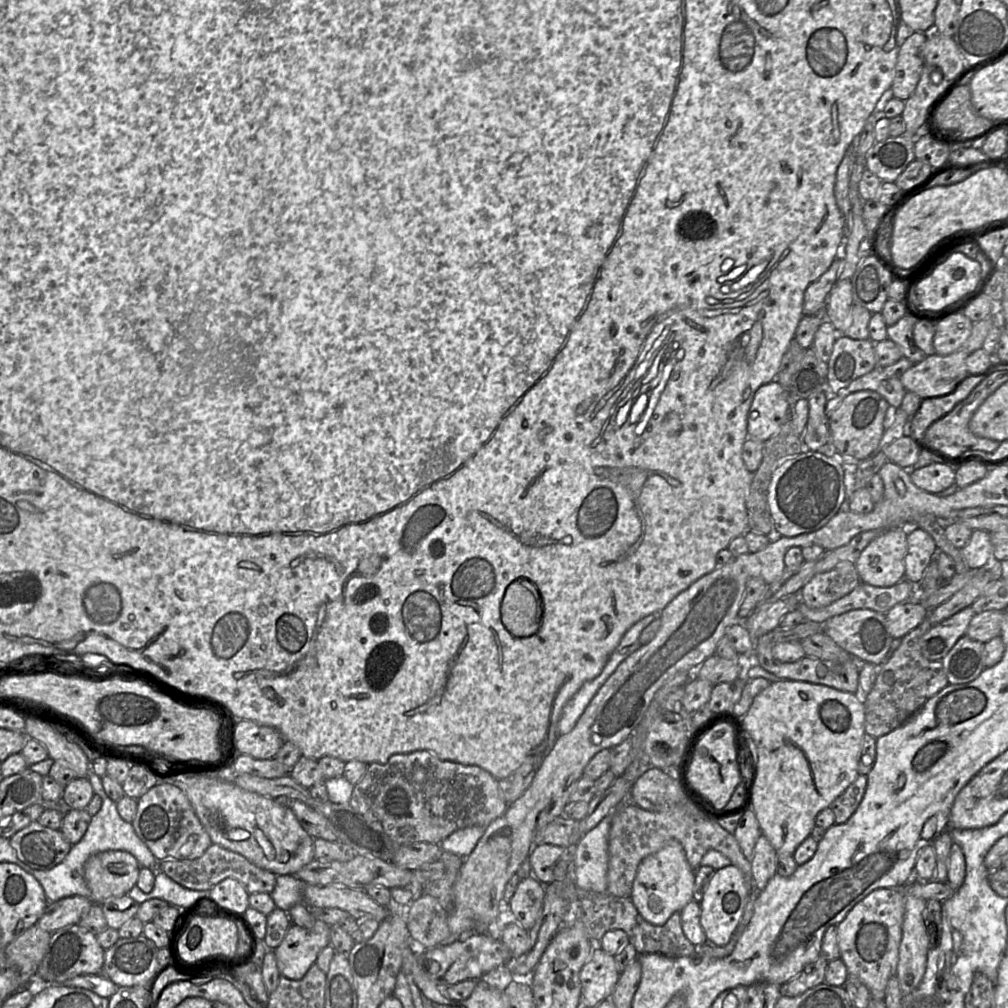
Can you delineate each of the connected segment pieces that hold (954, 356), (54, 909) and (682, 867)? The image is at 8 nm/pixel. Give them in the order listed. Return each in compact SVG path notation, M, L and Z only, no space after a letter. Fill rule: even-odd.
M994 314L986 319L973 322L972 332L966 342L957 351L949 355L933 354L913 364L900 376L900 381L907 392L917 394L921 399L945 396L953 392L956 387L969 375L966 358L975 350L982 348L988 331L995 321Z
M74 895L48 903L37 924L41 929L53 933L63 927L78 924L91 908L90 897Z
M677 840L668 841L660 850L645 857L637 868L630 898L640 915L650 924L663 926L670 916L693 899L695 871Z

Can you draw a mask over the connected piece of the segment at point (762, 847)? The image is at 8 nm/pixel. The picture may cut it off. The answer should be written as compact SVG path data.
M761 834L754 847L751 861L752 878L757 891L763 890L769 880L777 873L776 855L776 850Z

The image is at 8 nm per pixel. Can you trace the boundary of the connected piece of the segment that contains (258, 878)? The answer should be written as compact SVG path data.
M212 843L204 854L193 860L177 860L166 858L159 861L157 870L162 871L181 886L191 890L210 891L212 887L226 878L238 880L251 893L271 893L276 885L277 875L271 871L259 868L244 856Z

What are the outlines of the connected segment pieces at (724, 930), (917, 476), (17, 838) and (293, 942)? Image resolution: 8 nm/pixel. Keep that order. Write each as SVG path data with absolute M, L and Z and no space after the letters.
M734 865L716 870L700 902L700 925L707 942L715 946L725 946L736 930L748 902L748 881L742 871Z
M939 462L909 471L913 484L929 493L938 494L955 483L955 469Z
M34 821L9 838L20 861L34 870L49 870L61 863L72 844L60 830Z
M316 920L309 929L291 924L281 944L273 950L280 975L291 980L303 978L316 963L319 952L330 945L330 932L331 926L321 920Z

